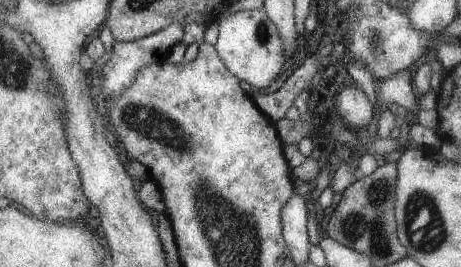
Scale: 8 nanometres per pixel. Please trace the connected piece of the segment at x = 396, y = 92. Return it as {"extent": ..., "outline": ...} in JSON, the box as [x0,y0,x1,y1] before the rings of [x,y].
{"extent":[380,68,418,124],"outline":[[[406,68],[384,78],[380,84],[380,105],[383,107],[382,109],[386,109],[389,104],[401,105],[407,112],[408,122],[418,124],[416,120],[418,111],[414,108],[414,94],[416,92],[408,70],[409,68]]]}

